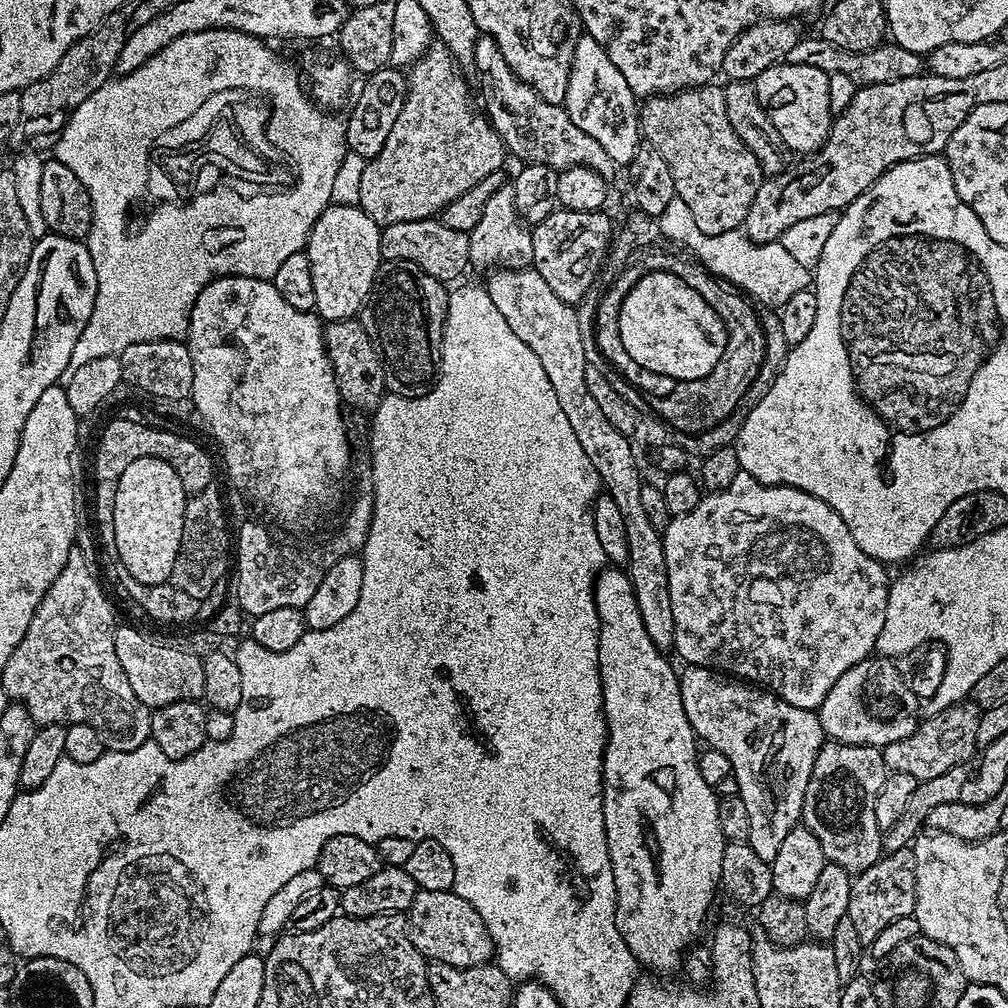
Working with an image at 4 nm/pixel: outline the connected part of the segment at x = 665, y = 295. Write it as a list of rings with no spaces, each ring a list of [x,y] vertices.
[[[648,272],[634,285],[630,290],[630,294],[626,294],[626,298],[619,301],[618,307],[620,307],[620,344],[622,346],[620,348],[624,356],[629,360],[638,362],[638,366],[646,366],[646,370],[654,370],[654,374],[666,374],[679,382],[681,380],[702,380],[720,364],[726,346],[726,338],[728,337],[722,318],[718,318],[718,314],[712,309],[711,299],[701,289],[686,286],[686,282],[682,282],[682,278],[678,278],[669,272]]]

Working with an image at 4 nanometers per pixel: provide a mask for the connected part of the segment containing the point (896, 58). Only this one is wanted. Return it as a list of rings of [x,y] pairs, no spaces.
[[[819,35],[816,36],[810,37],[809,40],[808,37],[800,39],[798,46],[794,46],[794,50],[790,50],[787,63],[818,66],[818,70],[827,72],[833,77],[845,76],[846,79],[853,80],[853,85],[856,86],[898,82],[902,78],[914,78],[921,75],[926,68],[926,60],[921,53],[906,50],[894,42],[879,44],[877,48],[871,48],[865,52],[847,52]]]

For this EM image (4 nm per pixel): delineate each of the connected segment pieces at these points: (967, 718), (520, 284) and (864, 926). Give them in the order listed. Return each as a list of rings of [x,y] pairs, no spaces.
[[[961,702],[941,712],[933,712],[917,723],[914,734],[910,738],[898,738],[898,742],[890,742],[882,749],[884,764],[889,772],[910,774],[916,781],[934,778],[938,774],[946,774],[953,766],[963,760],[971,760],[978,751],[978,722],[982,712],[971,702]]]
[[[533,267],[498,268],[489,276],[492,277],[486,281],[486,287],[494,306],[498,306],[510,330],[514,330],[514,334],[538,354],[538,362],[542,362],[542,370],[546,370],[546,378],[550,378],[550,386],[554,386],[558,403],[562,405],[586,458],[590,458],[590,466],[594,466],[603,491],[614,498],[614,503],[622,510],[622,518],[626,521],[626,543],[630,549],[626,571],[632,580],[638,614],[642,614],[642,626],[646,626],[646,634],[650,634],[650,642],[654,642],[656,648],[671,649],[674,645],[674,610],[670,607],[670,586],[666,582],[664,538],[661,532],[654,530],[646,509],[642,507],[642,477],[632,453],[633,441],[610,426],[606,414],[602,414],[598,402],[586,387],[586,370],[590,365],[582,346],[582,333],[578,331],[575,307],[562,302],[562,298],[550,290],[546,278],[542,278]]]
[[[911,847],[903,848],[897,852],[881,855],[874,866],[865,872],[857,872],[852,876],[850,886],[850,906],[848,917],[850,922],[858,929],[858,938],[866,946],[890,926],[890,922],[898,922],[898,918],[913,915],[916,910],[916,859]]]

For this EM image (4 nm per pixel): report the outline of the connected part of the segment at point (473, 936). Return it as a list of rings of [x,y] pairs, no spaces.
[[[455,890],[417,891],[414,902],[406,913],[410,942],[425,958],[437,964],[449,964],[459,968],[469,968],[487,964],[493,959],[494,949],[488,927],[478,918],[474,906],[466,902]]]

